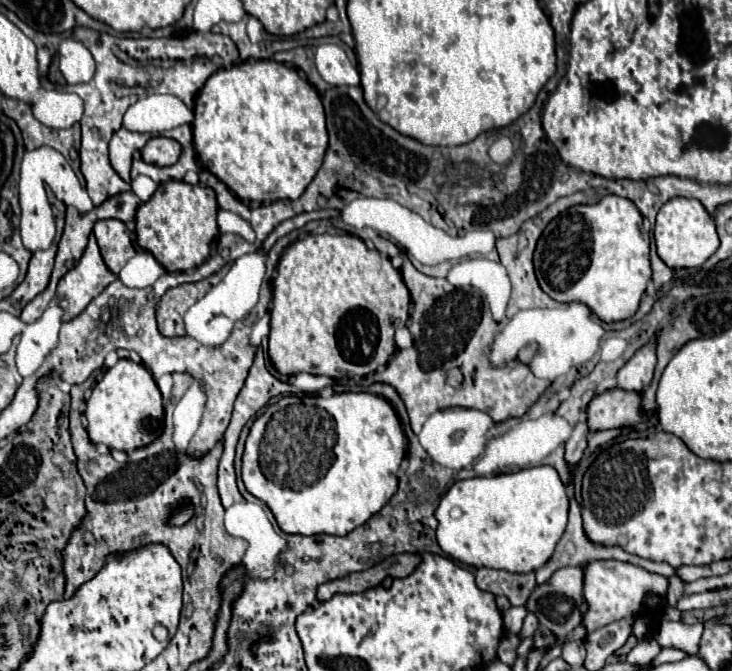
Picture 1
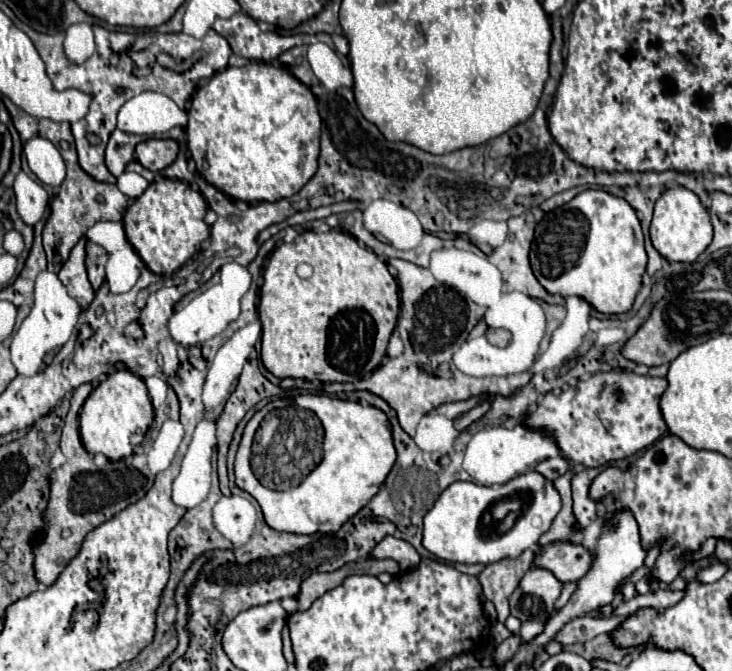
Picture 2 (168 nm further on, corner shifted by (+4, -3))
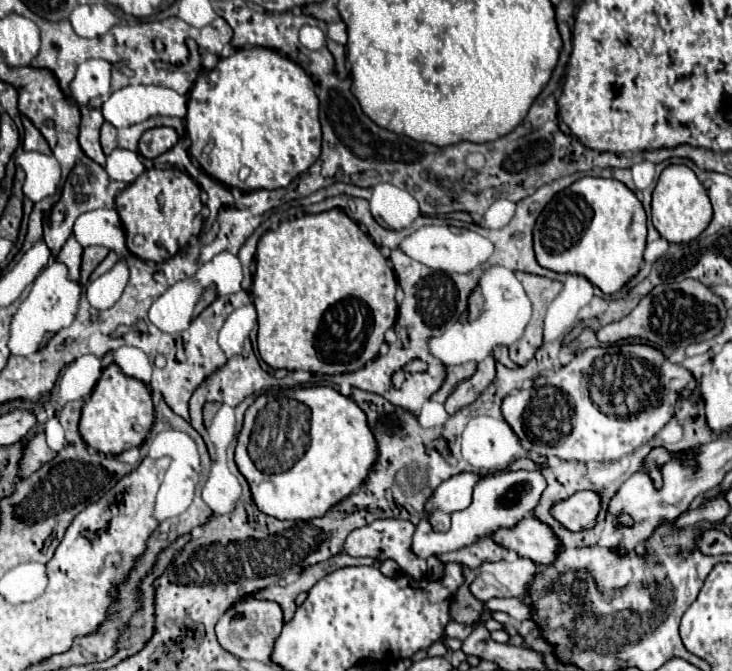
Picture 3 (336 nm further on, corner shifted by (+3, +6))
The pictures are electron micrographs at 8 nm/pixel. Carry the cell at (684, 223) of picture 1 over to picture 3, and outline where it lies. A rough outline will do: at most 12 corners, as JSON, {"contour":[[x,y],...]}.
{"contour":[[669,165],[651,221],[669,243],[691,243],[713,211],[687,165]]}

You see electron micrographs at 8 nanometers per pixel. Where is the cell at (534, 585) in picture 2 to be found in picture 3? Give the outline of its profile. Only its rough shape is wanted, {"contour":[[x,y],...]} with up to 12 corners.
{"contour":[[529,559],[483,563],[471,593],[529,599],[537,565]]}

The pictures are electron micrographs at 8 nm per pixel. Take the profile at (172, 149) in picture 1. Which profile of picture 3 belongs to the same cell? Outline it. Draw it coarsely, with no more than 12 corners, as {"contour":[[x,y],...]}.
{"contour":[[171,127],[149,129],[139,139],[139,153],[155,159],[177,143]]}

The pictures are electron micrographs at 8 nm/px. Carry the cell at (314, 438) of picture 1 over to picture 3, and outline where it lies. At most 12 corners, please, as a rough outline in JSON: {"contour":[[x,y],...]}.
{"contour":[[331,387],[265,391],[235,463],[265,515],[323,517],[377,439]]}

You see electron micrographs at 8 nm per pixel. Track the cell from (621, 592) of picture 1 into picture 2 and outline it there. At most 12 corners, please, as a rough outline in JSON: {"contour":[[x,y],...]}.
{"contour":[[572,542],[538,546],[534,566],[560,582],[588,570],[588,550]]}

